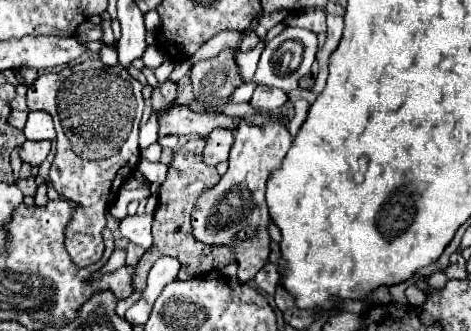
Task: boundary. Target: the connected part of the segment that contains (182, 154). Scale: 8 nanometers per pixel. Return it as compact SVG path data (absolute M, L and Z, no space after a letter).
M189 139L181 149L173 151L173 157L169 161L167 179L159 187L159 207L157 207L155 219L153 219L153 245L145 251L145 255L137 263L137 273L133 277L135 291L145 289L145 279L147 279L149 269L163 255L173 255L181 263L179 279L201 277L201 275L205 275L213 269L221 269L229 263L235 263L235 257L233 257L231 249L209 247L209 245L203 245L201 241L195 241L195 237L191 237L191 209L193 209L193 203L197 201L199 193L203 193L203 189L209 189L211 185L215 185L219 181L219 175L217 175L215 167L207 167L201 161L203 147L205 147L205 141L199 141L199 139L191 141Z

